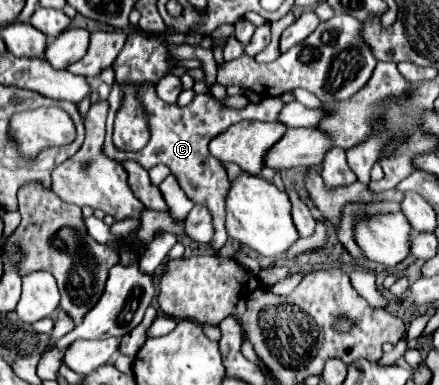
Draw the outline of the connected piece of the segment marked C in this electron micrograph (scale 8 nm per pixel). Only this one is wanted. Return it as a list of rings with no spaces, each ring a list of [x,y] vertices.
[[[118,85],[112,87],[110,97],[108,97],[108,121],[106,121],[106,141],[104,141],[104,155],[108,155],[110,159],[116,161],[124,161],[124,159],[134,159],[136,163],[140,163],[144,169],[152,169],[154,165],[168,165],[172,175],[178,177],[180,187],[184,189],[184,193],[194,201],[194,203],[202,203],[210,209],[212,217],[214,217],[214,239],[212,239],[212,247],[220,249],[226,243],[226,227],[224,227],[224,195],[228,195],[228,187],[230,181],[226,177],[226,169],[222,165],[222,161],[218,161],[216,157],[210,155],[208,151],[208,143],[212,137],[216,137],[218,133],[226,131],[232,123],[244,121],[244,119],[258,119],[258,121],[274,121],[282,109],[282,101],[280,97],[264,97],[260,103],[248,103],[244,109],[226,109],[222,107],[212,95],[196,95],[194,101],[188,107],[178,107],[178,105],[168,105],[164,103],[152,85],[144,85],[140,91],[140,101],[146,109],[146,113],[150,115],[150,143],[136,153],[126,153],[120,151],[112,145],[112,121],[114,121],[114,113],[120,109],[122,103],[122,91]]]

